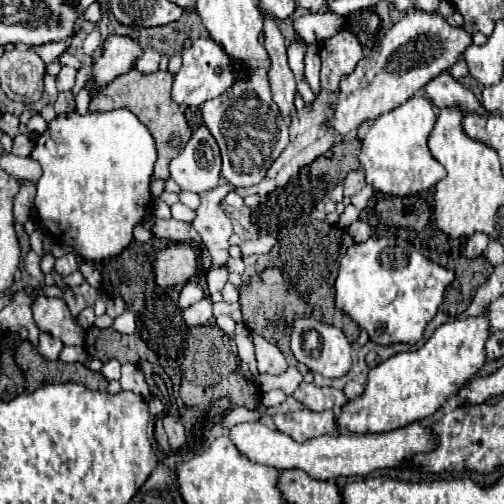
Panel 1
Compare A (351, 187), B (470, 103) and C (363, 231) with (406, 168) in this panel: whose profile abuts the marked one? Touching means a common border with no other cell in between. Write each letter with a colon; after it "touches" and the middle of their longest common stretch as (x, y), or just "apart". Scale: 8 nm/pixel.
A: touches (364, 175)
B: touches (428, 99)
C: apart

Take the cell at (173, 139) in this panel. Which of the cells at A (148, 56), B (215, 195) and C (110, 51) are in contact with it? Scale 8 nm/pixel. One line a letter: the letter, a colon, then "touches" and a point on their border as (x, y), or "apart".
A: touches (143, 72)
B: apart
C: touches (114, 79)

